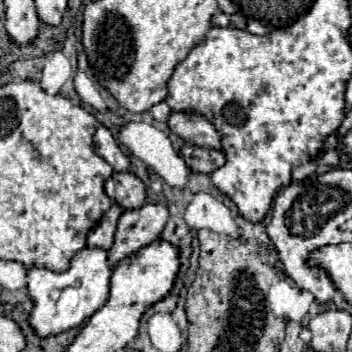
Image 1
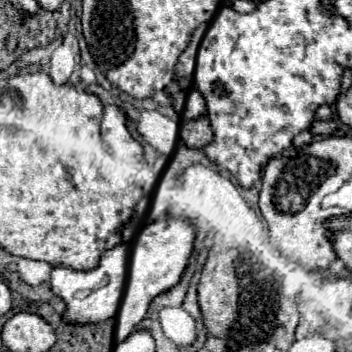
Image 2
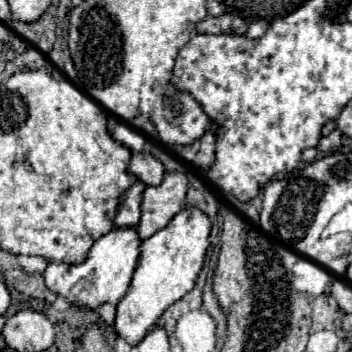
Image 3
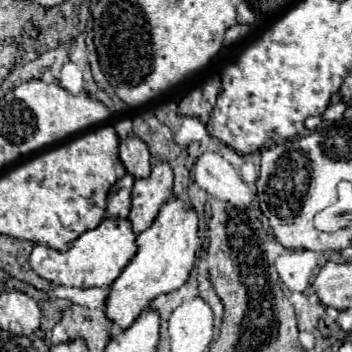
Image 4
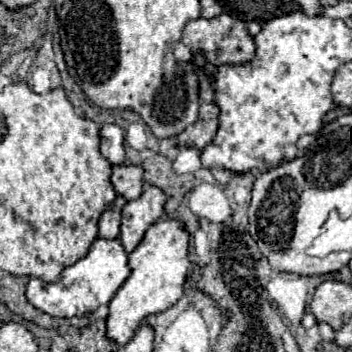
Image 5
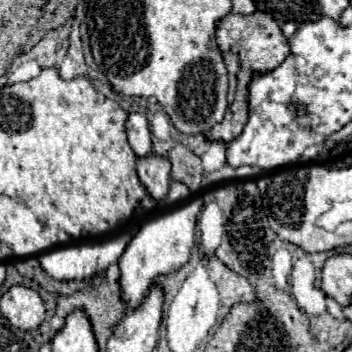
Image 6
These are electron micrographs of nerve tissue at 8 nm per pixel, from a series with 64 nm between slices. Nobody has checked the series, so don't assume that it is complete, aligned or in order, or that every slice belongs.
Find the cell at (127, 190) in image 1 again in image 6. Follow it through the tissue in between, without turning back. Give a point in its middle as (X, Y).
(155, 175)

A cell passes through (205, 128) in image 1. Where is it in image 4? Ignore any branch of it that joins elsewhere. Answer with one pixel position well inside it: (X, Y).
(155, 49)

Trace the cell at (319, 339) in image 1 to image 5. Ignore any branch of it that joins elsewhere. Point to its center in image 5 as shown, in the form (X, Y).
(333, 303)

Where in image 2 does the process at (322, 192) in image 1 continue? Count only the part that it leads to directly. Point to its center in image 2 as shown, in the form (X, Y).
(293, 187)

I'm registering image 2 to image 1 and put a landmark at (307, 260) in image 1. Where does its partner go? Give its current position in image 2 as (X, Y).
(302, 232)

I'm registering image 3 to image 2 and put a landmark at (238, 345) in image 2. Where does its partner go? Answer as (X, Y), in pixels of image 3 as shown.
(250, 344)

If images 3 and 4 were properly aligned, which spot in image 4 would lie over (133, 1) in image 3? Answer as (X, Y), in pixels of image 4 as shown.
(160, 4)

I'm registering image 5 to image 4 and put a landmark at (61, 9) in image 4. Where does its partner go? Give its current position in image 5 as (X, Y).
(29, 18)

